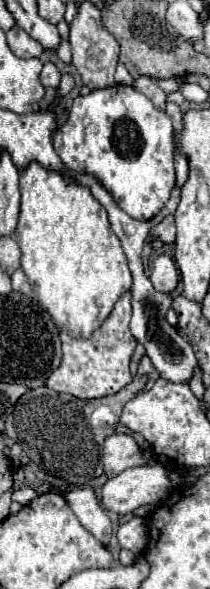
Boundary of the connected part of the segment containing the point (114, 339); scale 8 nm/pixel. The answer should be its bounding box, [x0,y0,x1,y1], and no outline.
[46,293,136,399]

